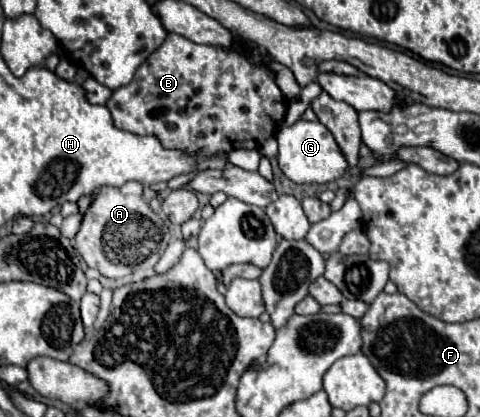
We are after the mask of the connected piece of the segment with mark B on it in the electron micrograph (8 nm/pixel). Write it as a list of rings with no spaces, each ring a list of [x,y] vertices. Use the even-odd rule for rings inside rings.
[[[169,33],[165,43],[139,65],[135,79],[129,85],[115,89],[105,103],[115,127],[135,135],[155,135],[163,147],[185,151],[197,159],[231,153],[235,149],[259,149],[283,123],[287,105],[289,99],[283,97],[275,79],[271,79],[267,71],[251,65],[237,51],[197,45],[175,33]]]

